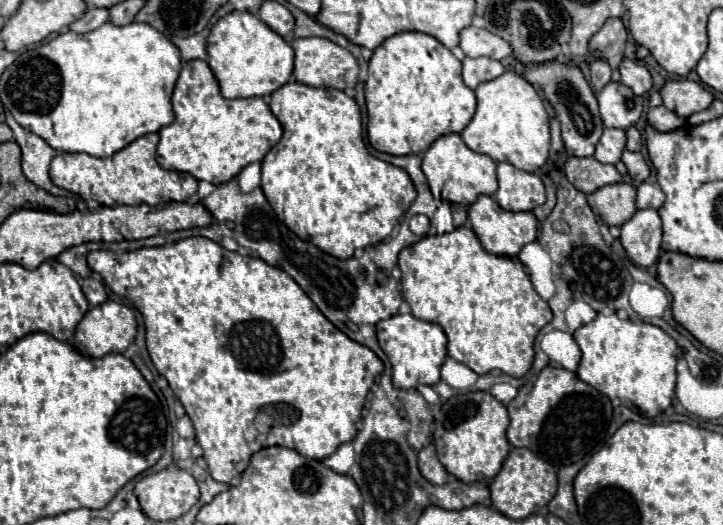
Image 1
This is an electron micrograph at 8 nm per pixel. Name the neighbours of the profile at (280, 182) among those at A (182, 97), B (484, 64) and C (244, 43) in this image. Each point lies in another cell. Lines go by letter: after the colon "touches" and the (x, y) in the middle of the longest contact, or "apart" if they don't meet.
A: touches (281, 128)
B: apart
C: touches (280, 86)

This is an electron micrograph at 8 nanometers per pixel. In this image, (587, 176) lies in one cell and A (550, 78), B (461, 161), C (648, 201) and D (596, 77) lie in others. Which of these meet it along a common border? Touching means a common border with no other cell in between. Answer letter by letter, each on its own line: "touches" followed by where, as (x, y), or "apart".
A: touches (581, 157)
B: apart
C: apart
D: apart

